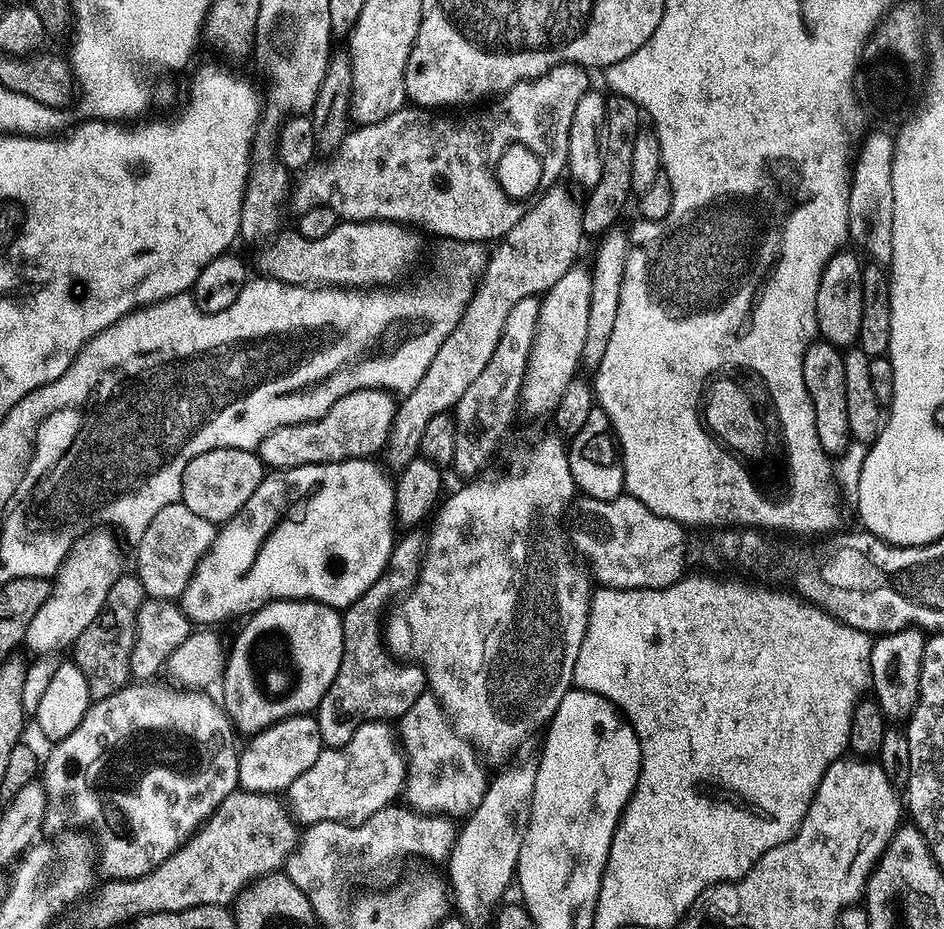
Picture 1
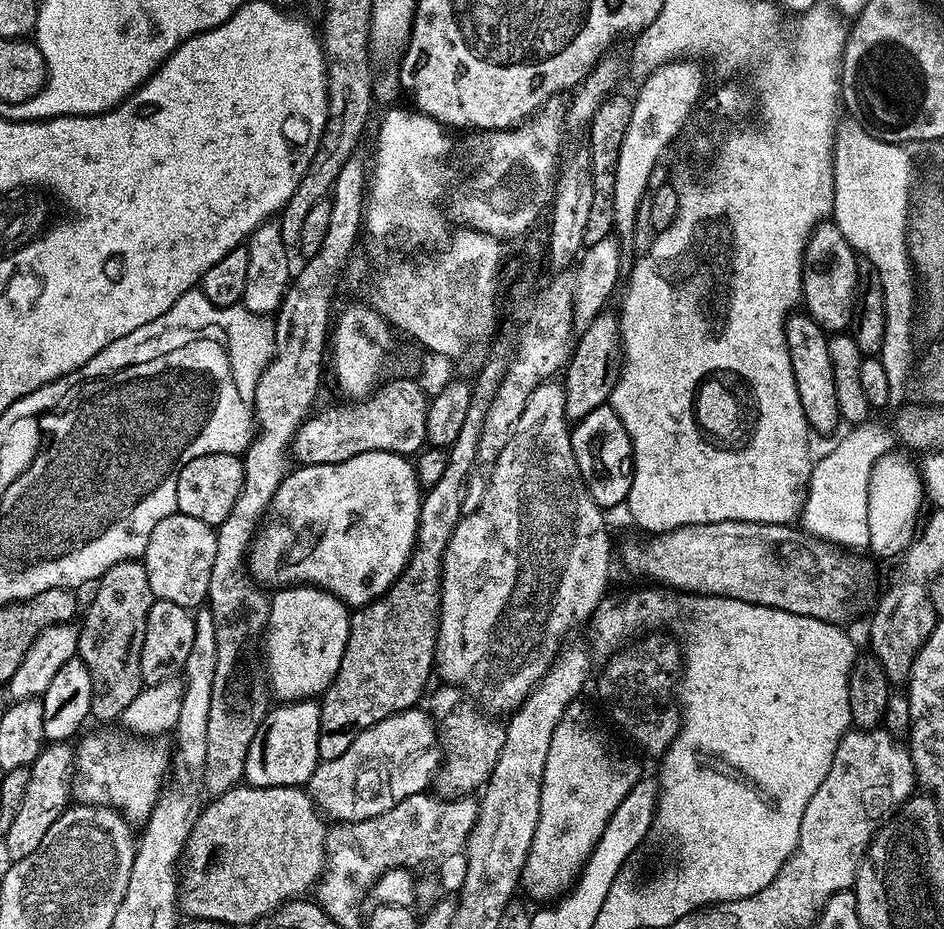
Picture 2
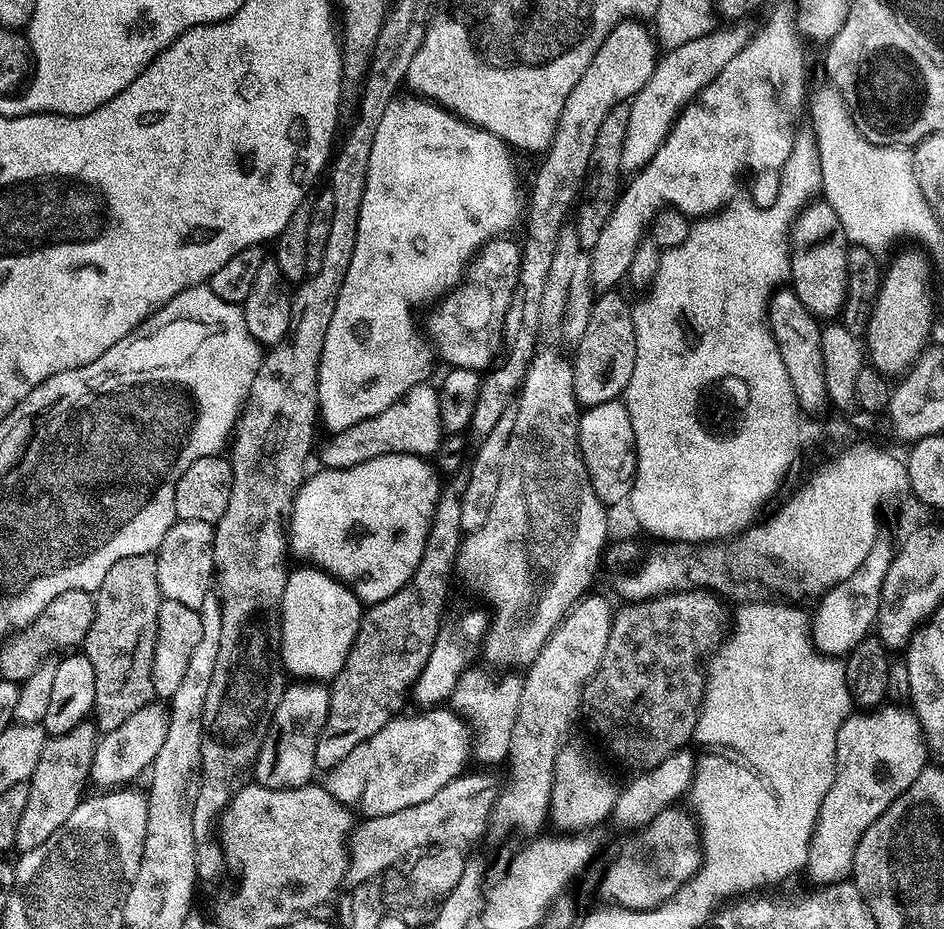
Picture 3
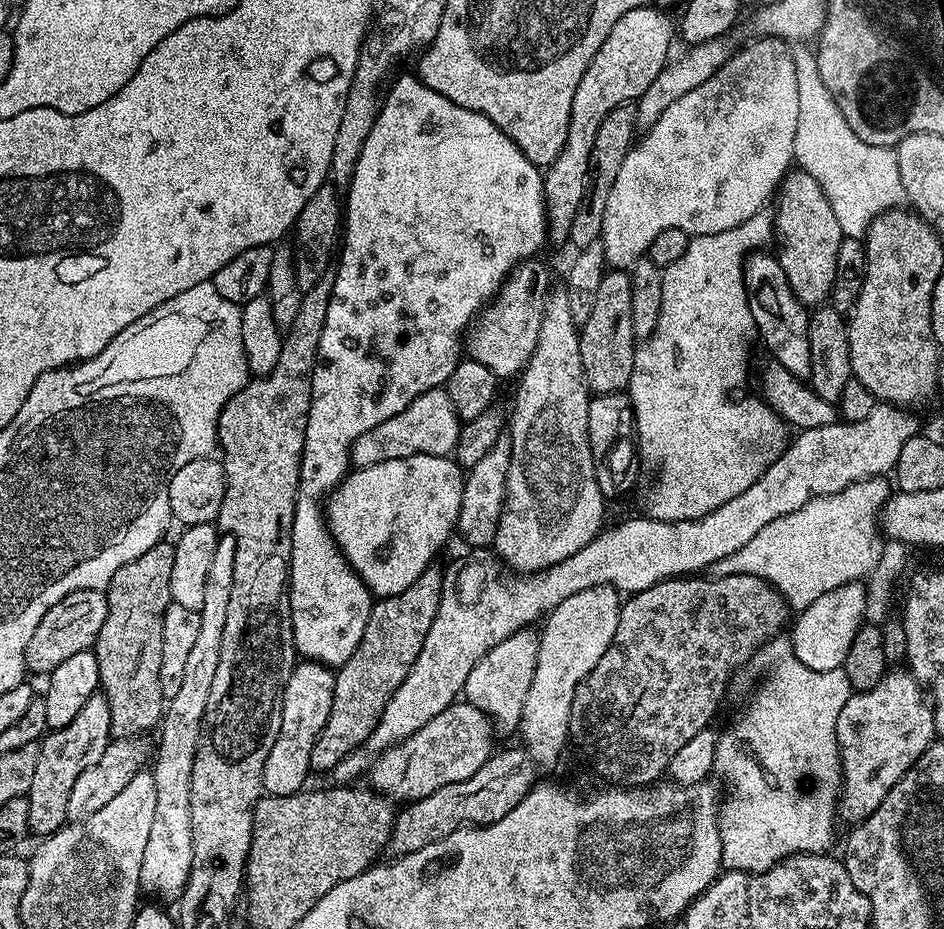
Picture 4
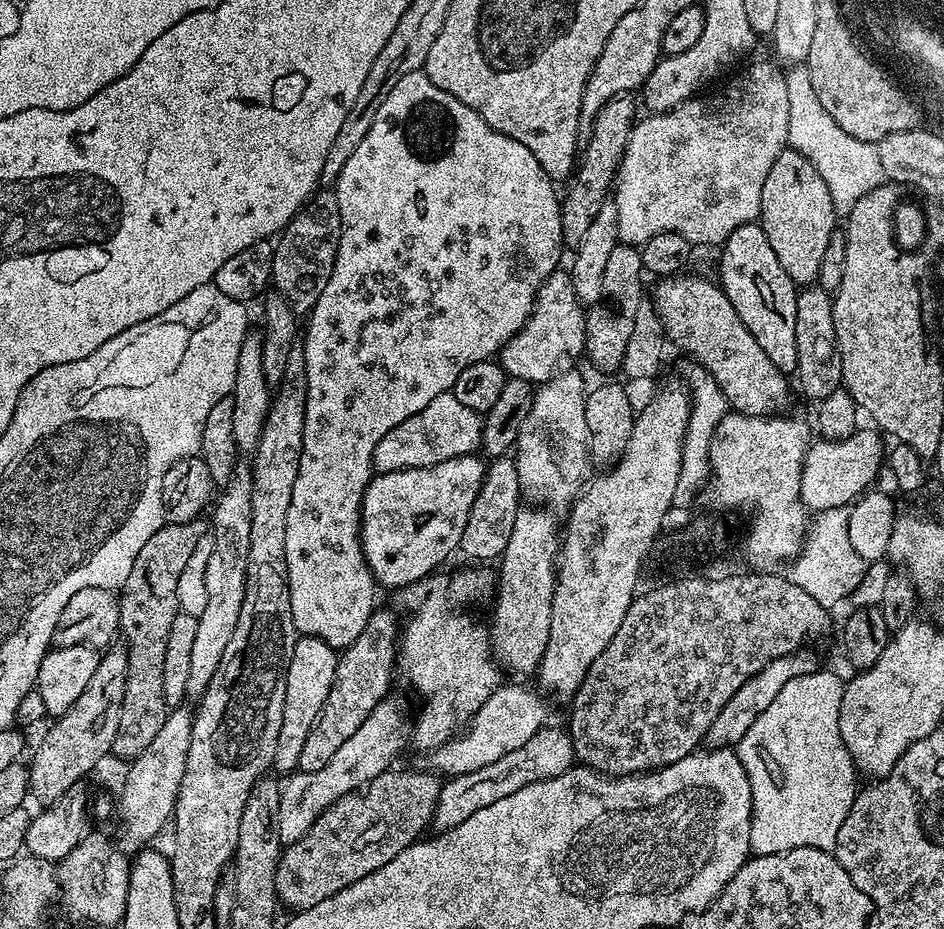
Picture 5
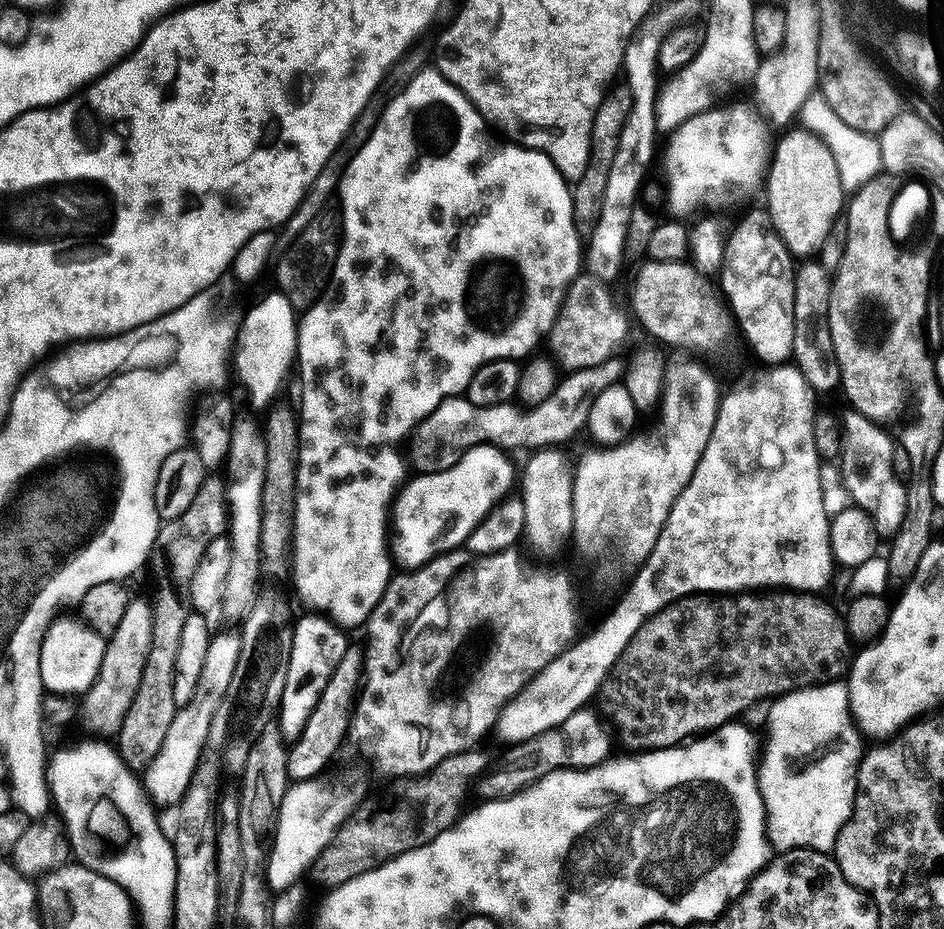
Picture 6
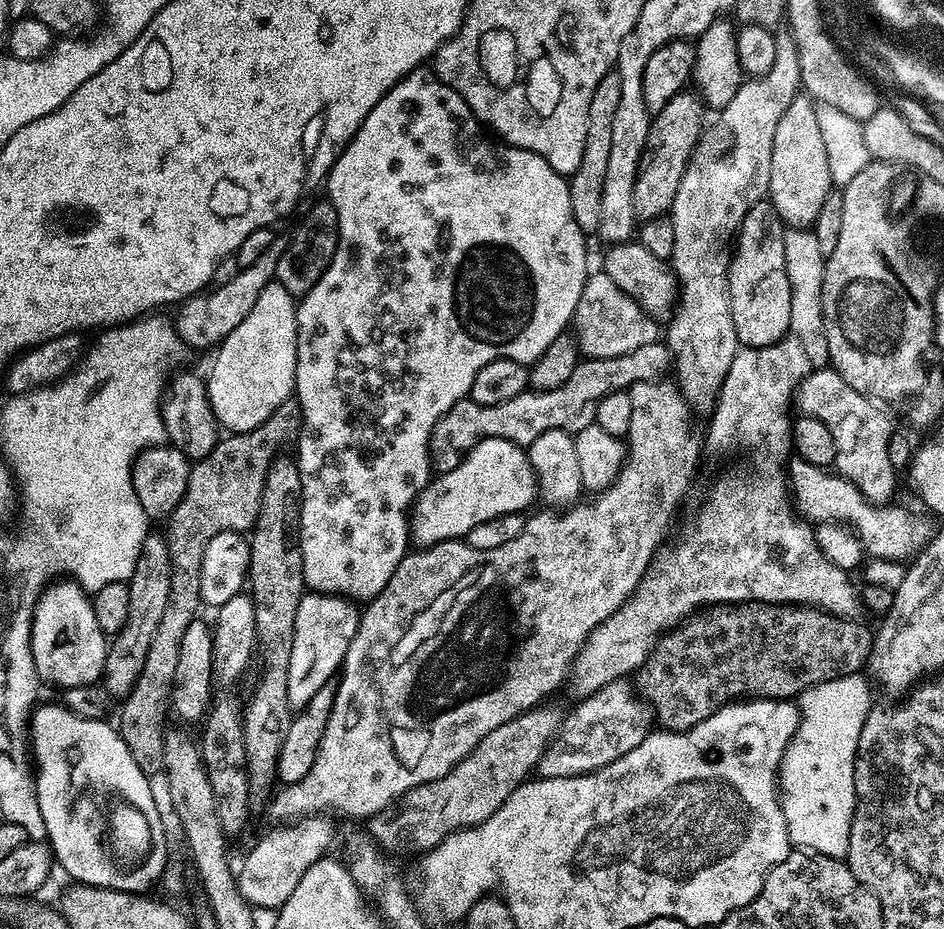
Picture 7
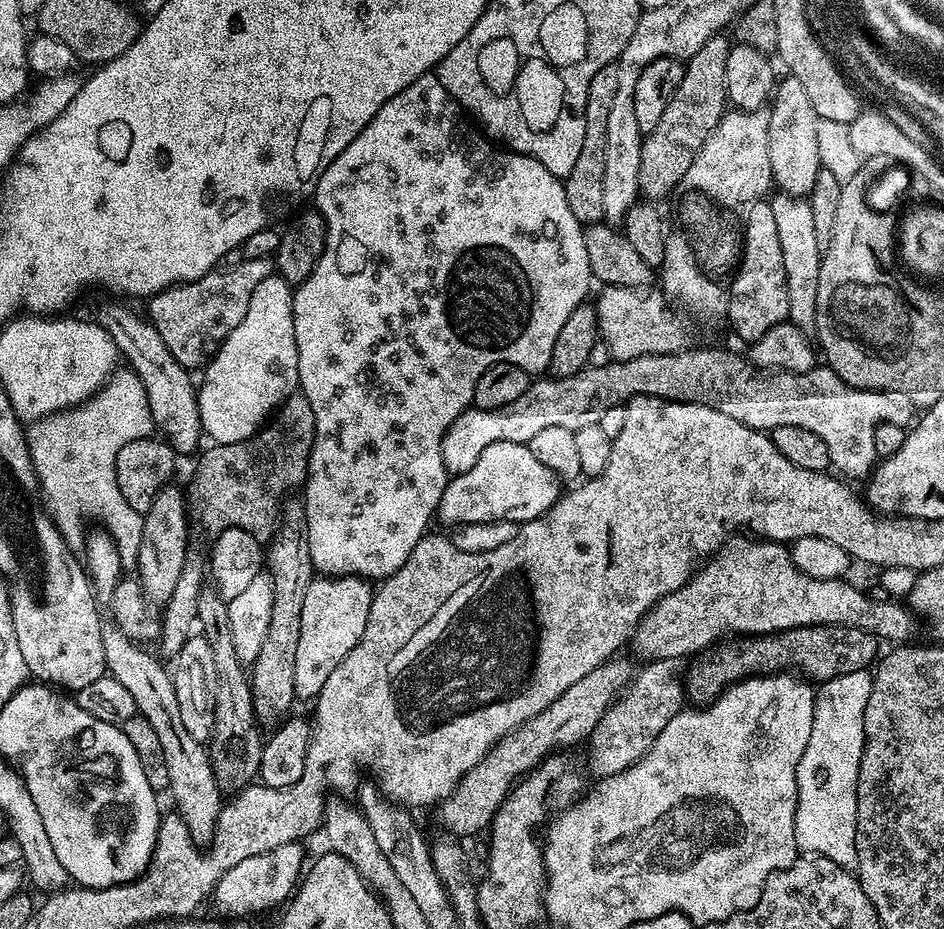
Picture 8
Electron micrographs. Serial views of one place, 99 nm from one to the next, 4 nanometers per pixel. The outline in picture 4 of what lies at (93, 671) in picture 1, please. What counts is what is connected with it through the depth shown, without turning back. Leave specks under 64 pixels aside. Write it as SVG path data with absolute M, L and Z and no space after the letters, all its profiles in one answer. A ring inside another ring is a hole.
M161 542L150 546L146 554L134 558L134 562L126 562L110 578L106 595L106 622L102 622L102 630L98 630L98 638L94 645L98 674L100 675L99 691L110 702L110 730L118 740L139 737L140 732L148 732L159 725L166 701L162 694L162 682L158 678L162 670L162 618L166 614L166 606L172 603L170 594L170 570L174 568L174 547L171 543Z

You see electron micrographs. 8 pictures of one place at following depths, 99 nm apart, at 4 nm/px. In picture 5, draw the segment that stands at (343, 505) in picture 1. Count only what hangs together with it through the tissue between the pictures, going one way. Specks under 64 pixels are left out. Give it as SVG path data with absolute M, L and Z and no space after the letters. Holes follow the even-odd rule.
M469 454L458 458L450 458L446 462L438 462L438 466L430 466L429 468L407 468L397 472L381 472L373 475L372 480L368 483L368 488L364 492L364 502L360 509L360 544L364 548L364 557L368 567L372 569L372 578L381 589L392 588L391 590L399 590L418 582L424 576L433 575L439 569L436 567L452 551L455 553L459 549L462 530L466 530L466 518L470 518L470 506L474 506L474 498L478 498L478 490L484 481L485 467L485 461L479 455Z

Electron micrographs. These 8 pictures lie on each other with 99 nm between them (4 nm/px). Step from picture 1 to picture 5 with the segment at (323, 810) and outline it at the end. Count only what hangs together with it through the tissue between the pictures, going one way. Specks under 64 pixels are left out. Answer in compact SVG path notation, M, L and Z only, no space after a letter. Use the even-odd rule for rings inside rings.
M508 684L497 688L494 694L473 714L470 723L459 734L445 744L431 749L431 767L445 777L470 774L474 770L482 770L482 766L490 766L490 762L498 762L502 754L510 754L510 750L518 750L533 738L537 731L545 727L548 712L536 692L523 688L520 684Z

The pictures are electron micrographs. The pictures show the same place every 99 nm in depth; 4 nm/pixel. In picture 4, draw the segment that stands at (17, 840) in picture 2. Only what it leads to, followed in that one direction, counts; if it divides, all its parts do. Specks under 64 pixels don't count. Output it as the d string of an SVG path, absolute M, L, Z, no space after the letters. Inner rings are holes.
M102 694L86 698L78 715L66 722L66 726L49 731L39 741L37 765L34 780L27 792L30 802L29 833L43 838L51 836L59 828L63 828L68 820L70 806L70 790L74 790L74 781L80 777L82 770L94 766L102 754L106 754L106 746L112 736L110 730L110 702Z

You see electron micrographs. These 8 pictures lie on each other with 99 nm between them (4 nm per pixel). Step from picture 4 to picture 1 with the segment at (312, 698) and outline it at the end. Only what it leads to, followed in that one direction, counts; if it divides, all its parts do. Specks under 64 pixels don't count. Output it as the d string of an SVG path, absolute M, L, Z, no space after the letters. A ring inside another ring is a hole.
M315 715L287 716L270 727L255 733L248 745L243 745L238 762L239 787L246 792L283 793L298 778L314 766L314 758L325 747Z

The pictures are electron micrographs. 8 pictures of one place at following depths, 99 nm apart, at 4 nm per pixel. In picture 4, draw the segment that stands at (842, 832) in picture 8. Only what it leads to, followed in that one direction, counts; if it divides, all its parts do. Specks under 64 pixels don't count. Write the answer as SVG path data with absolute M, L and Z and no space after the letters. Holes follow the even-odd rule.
M785 654L776 665L768 672L768 677L764 680L764 685L756 692L756 697L748 704L748 709L736 720L733 728L728 728L723 733L719 733L716 741L716 757L712 763L715 775L724 779L724 784L728 787L728 797L723 797L720 804L720 842L722 852L720 854L721 865L725 869L733 872L764 872L767 868L772 868L780 860L785 860L787 856L796 856L799 852L819 852L827 853L832 844L832 827L838 824L838 801L840 798L840 747L836 741L836 727L838 726L838 714L842 714L842 706L852 696L853 690L850 682L847 681L843 668L826 670L810 670L802 666L795 656Z

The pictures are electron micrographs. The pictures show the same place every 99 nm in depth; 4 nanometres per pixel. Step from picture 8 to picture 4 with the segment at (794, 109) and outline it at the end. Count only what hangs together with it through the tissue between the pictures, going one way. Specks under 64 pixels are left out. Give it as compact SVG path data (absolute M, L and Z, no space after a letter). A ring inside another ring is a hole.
M803 170L789 171L782 181L779 196L774 211L774 245L786 282L790 282L790 290L794 290L801 304L823 305L832 295L838 246L845 234L838 226L838 218L834 218L834 210L830 210L826 194L822 194L822 186L818 186L810 174Z

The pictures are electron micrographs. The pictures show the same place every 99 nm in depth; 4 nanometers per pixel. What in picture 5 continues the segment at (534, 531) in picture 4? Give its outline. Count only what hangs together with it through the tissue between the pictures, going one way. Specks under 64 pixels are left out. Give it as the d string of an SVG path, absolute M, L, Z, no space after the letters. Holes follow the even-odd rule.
M563 372L551 376L533 391L530 414L526 414L514 445L514 459L523 499L552 510L571 509L590 480L588 427L584 409L586 387L578 373Z

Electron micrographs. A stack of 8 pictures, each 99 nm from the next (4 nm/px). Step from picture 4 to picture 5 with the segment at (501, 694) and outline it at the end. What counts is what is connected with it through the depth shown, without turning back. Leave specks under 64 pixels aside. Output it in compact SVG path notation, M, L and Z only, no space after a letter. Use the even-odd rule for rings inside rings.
M524 506L521 507L519 514L514 518L514 530L510 534L510 542L506 546L506 550L500 555L498 567L500 567L500 580L498 576L498 589L495 591L496 596L496 613L492 616L492 624L490 628L490 643L492 646L492 655L501 669L509 668L512 672L521 672L522 675L528 676L539 669L542 658L546 654L546 642L550 642L550 614L552 613L552 599L554 598L554 590L556 589L556 573L558 571L558 553L562 548L562 536L558 531L556 533L556 520L552 516L551 511L545 510L540 506Z

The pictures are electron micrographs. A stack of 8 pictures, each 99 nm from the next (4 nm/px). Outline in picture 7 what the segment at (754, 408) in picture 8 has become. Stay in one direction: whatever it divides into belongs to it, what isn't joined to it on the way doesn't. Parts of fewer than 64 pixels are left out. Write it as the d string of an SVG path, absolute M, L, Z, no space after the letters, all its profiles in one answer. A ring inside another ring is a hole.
M657 342L650 346L638 346L638 350L630 350L618 358L581 359L574 374L570 374L558 390L529 390L518 394L518 398L510 398L510 402L502 402L502 406L478 406L471 398L462 399L432 427L428 460L437 473L449 472L464 461L464 455L478 441L486 438L502 438L527 446L538 438L538 434L546 434L546 430L564 430L573 434L581 432L595 421L598 402L602 402L606 394L625 391L638 382L667 377L664 375L667 372L669 375L673 364L674 357L668 351L667 343ZM829 366L829 367L827 367L827 368L819 368L819 369L817 369L817 370L813 370L813 371L809 372L809 374L808 374L808 376L805 378L805 380L800 381L800 386L799 386L799 388L796 389L796 391L795 391L795 393L794 393L794 404L795 404L795 407L797 407L797 406L800 407L799 411L800 411L801 413L803 413L803 415L809 416L810 418L818 418L818 422L822 422L822 423L826 426L826 430L830 430L830 434L834 434L834 446L836 447L836 462L835 462L835 465L834 465L835 471L836 471L837 473L839 473L839 475L841 475L841 476L843 476L843 477L845 477L845 478L848 478L848 477L851 477L851 476L853 475L853 474L851 473L851 472L852 472L852 464L869 464L869 466L872 467L872 469L869 470L868 476L855 476L855 475L853 475L853 476L851 477L852 485L854 485L855 488L857 488L858 491L860 491L860 493L862 493L862 495L865 496L866 499L869 500L869 502L871 502L871 504L878 504L878 505L881 505L881 506L887 505L887 504L889 503L889 501L891 501L891 500L888 500L888 499L890 499L891 496L894 495L895 492L896 492L896 480L895 480L895 478L892 477L892 476L884 476L885 468L886 468L886 465L887 465L887 462L888 462L888 442L889 442L890 438L892 437L892 433L893 433L893 431L894 431L894 425L892 425L892 416L891 416L890 413L887 412L886 409L884 409L884 408L887 408L887 407L885 407L885 405L884 405L883 403L877 402L877 401L875 401L875 400L873 400L873 399L871 399L871 398L869 398L869 397L867 397L867 396L864 396L864 395L863 395L862 393L860 393L858 390L854 390L850 385L848 385L848 384L844 381L844 379L842 379L842 378L840 377L840 375L836 372L836 369L833 368L833 367L831 367L831 366Z

